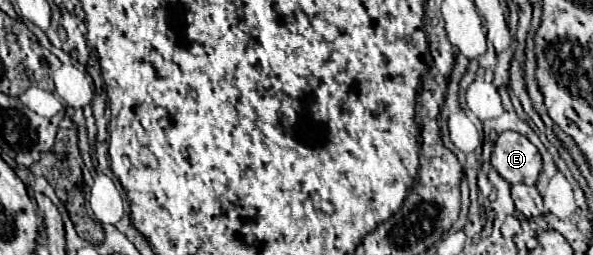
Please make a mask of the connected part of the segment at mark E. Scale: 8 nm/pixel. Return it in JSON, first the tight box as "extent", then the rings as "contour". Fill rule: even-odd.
{"extent":[491,130,541,186],"contour":[[[507,130],[495,140],[491,166],[509,184],[523,182],[533,186],[541,172],[541,154],[525,136]]]}

